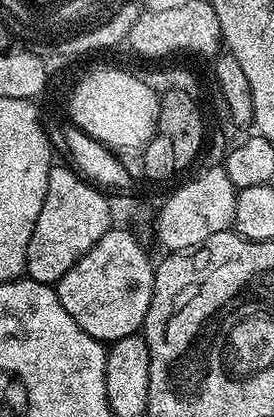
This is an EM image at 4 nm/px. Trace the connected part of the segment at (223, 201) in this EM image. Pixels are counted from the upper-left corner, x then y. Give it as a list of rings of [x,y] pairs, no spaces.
[[[222,166],[209,168],[198,175],[198,183],[184,188],[175,195],[163,211],[162,222],[157,226],[159,243],[171,253],[190,251],[202,245],[213,233],[228,230],[235,222],[235,196],[237,189],[229,181]]]

